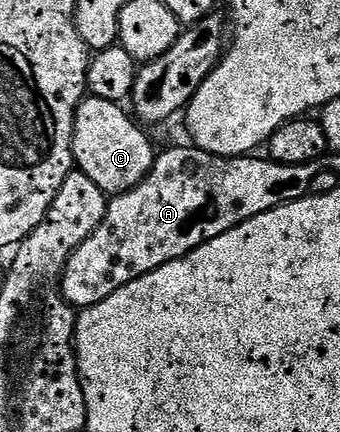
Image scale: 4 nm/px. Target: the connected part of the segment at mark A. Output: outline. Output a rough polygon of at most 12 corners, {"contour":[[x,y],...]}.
{"contour":[[161,149],[72,253],[62,293],[118,288],[307,198],[320,162]]}

